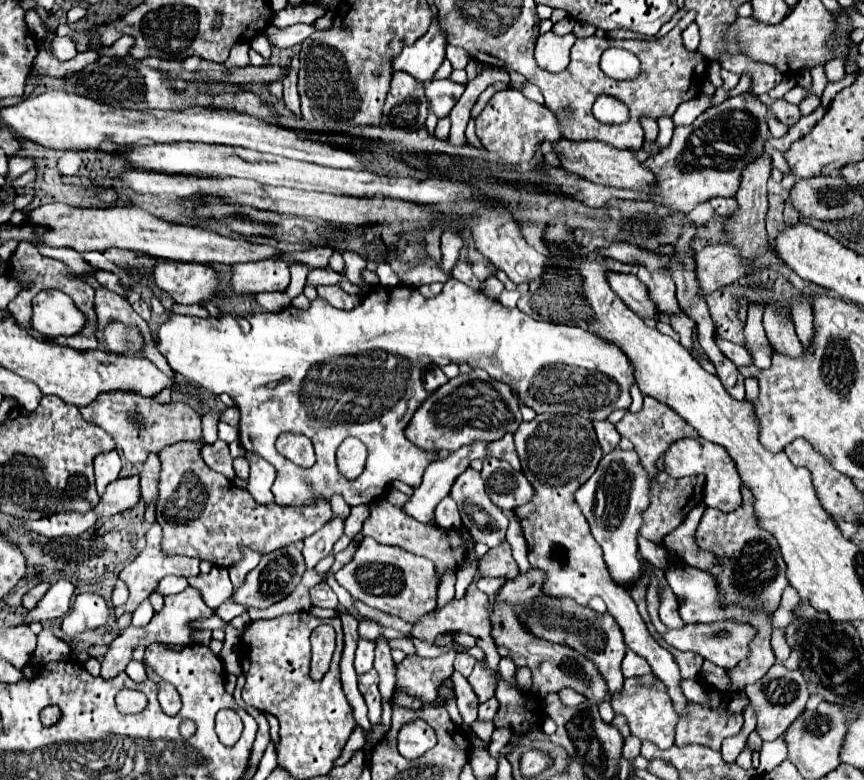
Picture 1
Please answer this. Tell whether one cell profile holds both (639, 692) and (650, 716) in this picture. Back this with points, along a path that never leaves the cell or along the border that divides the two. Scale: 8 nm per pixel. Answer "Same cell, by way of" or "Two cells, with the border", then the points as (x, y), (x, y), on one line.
Same cell, by way of (649, 706)

